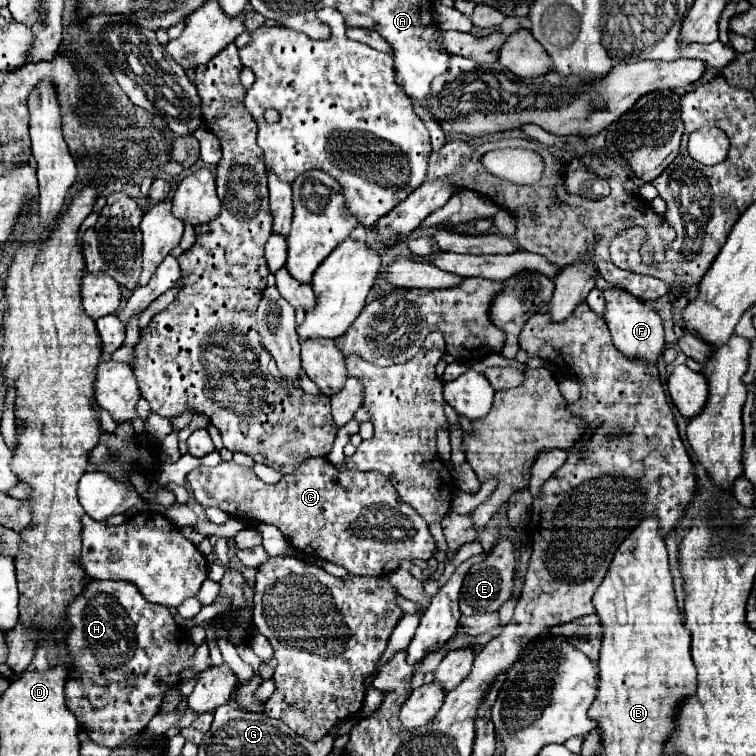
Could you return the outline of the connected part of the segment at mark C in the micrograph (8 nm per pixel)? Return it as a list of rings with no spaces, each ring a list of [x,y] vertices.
[[[326,458],[304,460],[304,464],[300,464],[300,468],[294,474],[282,476],[282,480],[276,484],[262,482],[252,468],[240,466],[234,460],[220,462],[214,468],[198,466],[192,472],[188,472],[188,482],[194,492],[194,498],[202,506],[218,506],[228,516],[238,520],[274,524],[296,550],[344,566],[352,574],[364,574],[364,576],[390,574],[400,566],[402,560],[416,560],[416,558],[428,560],[436,548],[436,542],[428,532],[428,524],[408,504],[404,504],[398,498],[390,482],[382,482],[382,480],[384,476],[372,478],[372,472],[358,472],[358,470],[338,472]]]

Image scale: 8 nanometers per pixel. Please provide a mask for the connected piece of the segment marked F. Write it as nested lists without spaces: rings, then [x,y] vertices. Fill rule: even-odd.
[[[612,288],[604,290],[606,296],[606,324],[612,332],[614,346],[630,360],[640,360],[642,364],[656,364],[662,350],[664,350],[664,328],[662,320],[656,312],[652,312],[642,300],[634,298],[632,294]]]

